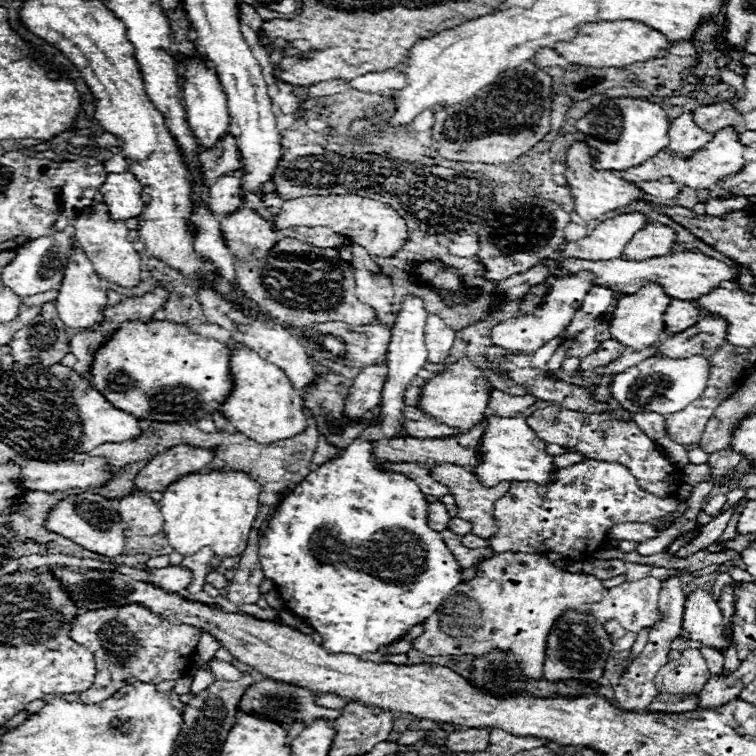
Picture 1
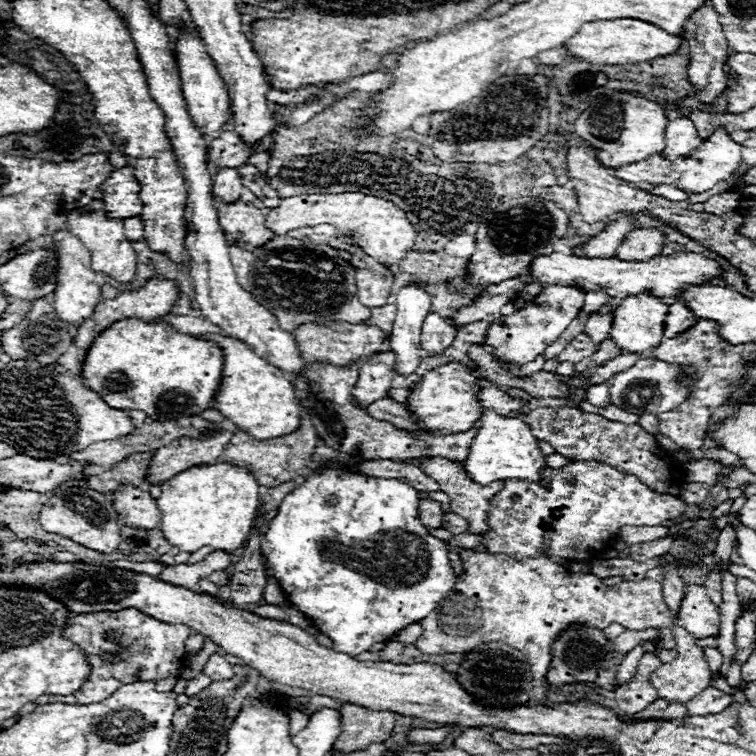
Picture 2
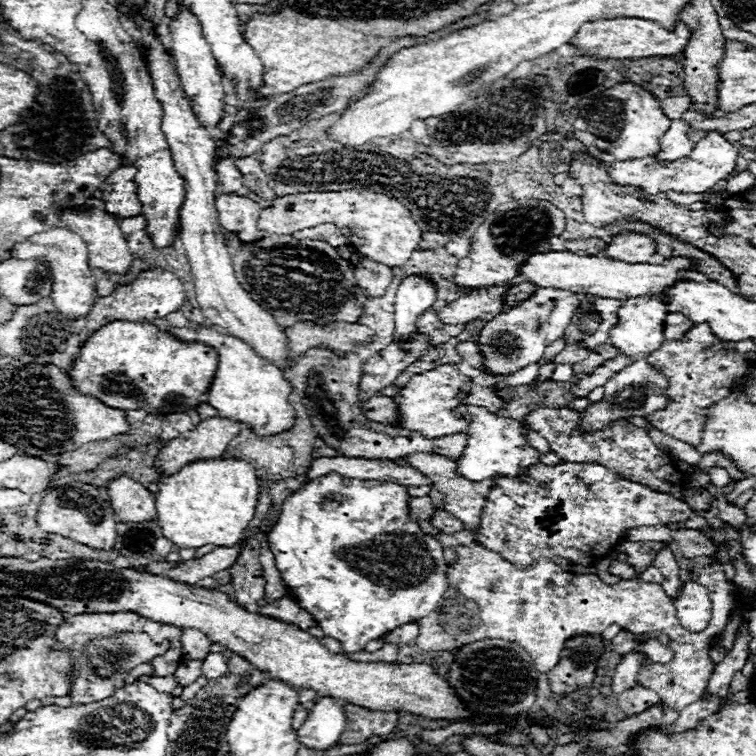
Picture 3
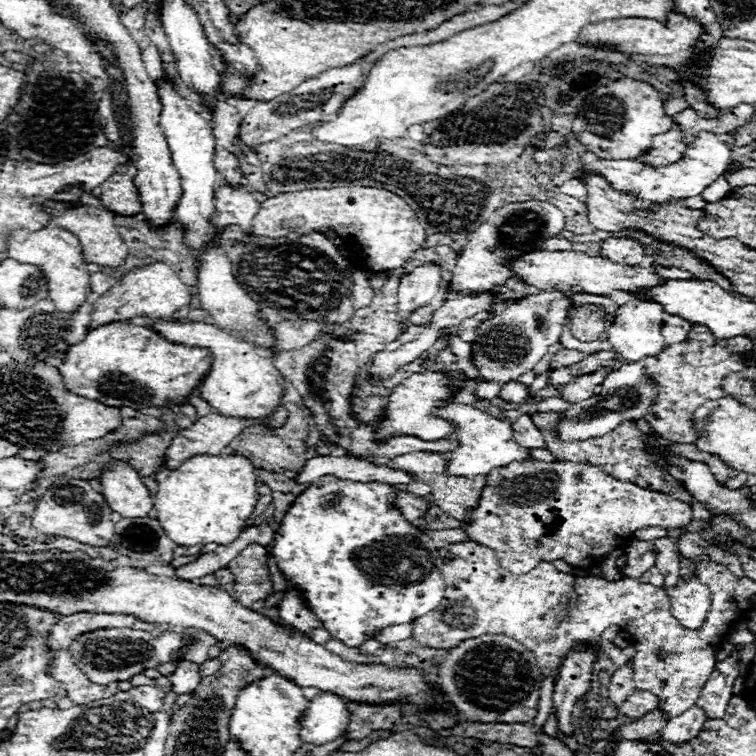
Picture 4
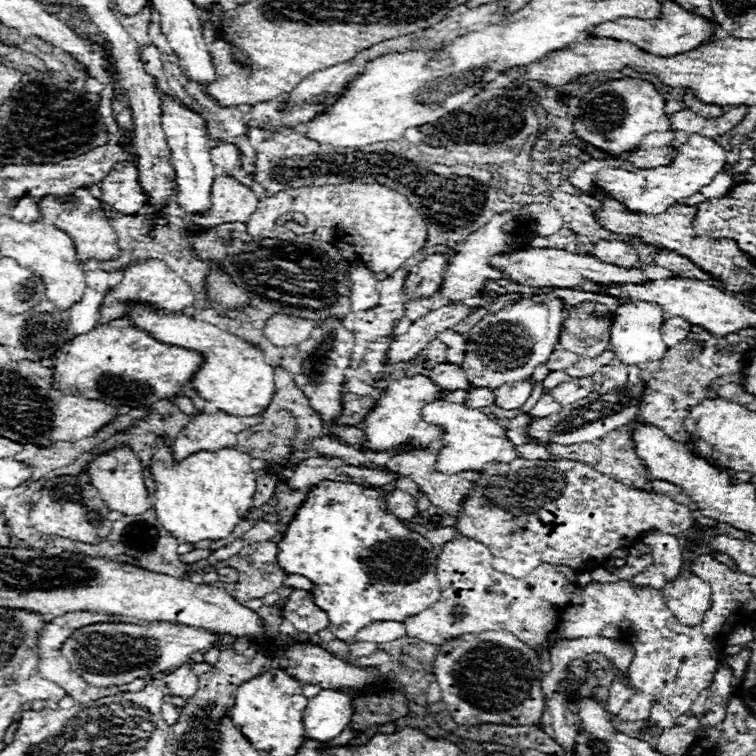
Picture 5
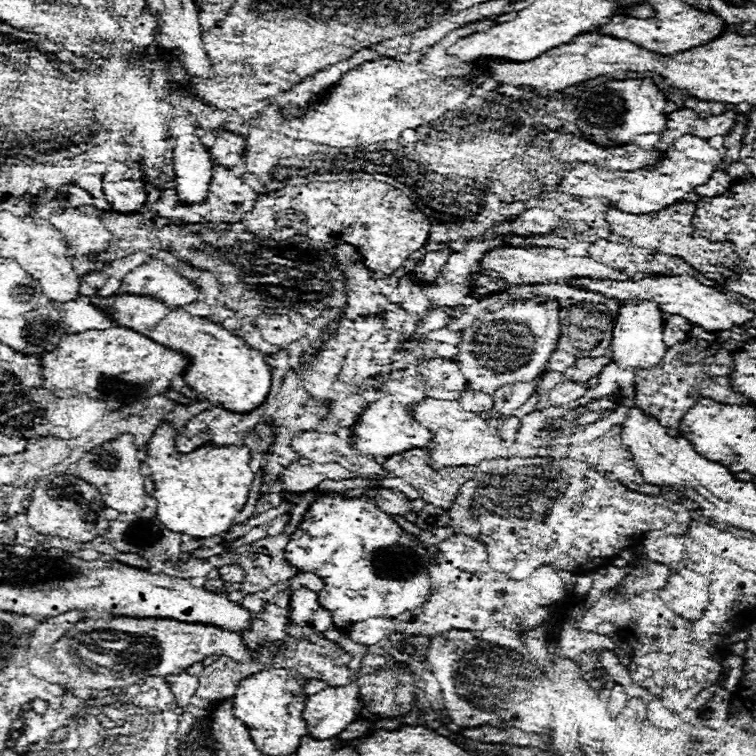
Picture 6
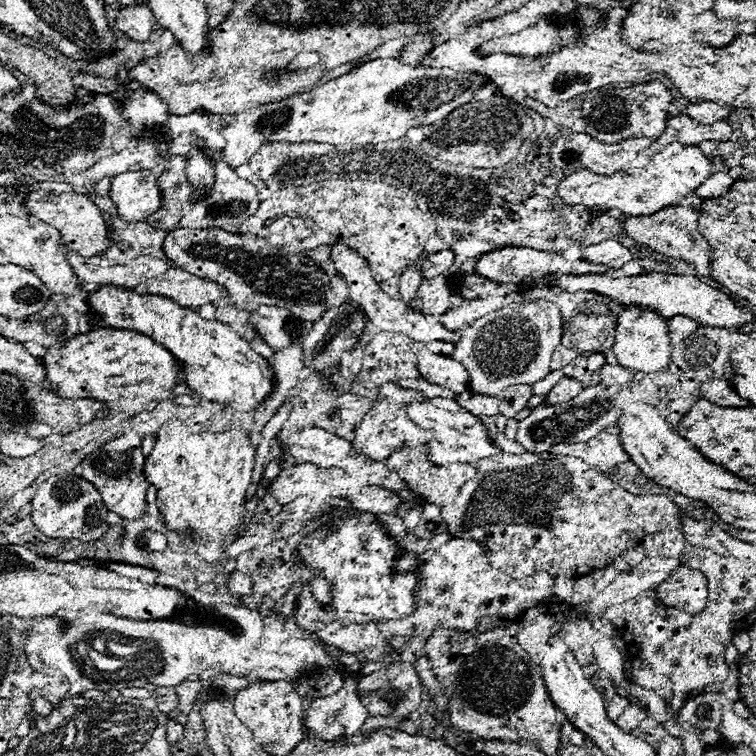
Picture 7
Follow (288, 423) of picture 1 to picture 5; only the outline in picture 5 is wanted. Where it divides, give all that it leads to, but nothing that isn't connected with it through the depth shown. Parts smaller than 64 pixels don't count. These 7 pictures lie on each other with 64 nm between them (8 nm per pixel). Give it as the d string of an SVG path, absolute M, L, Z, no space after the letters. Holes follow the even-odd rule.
M128 302L126 308L128 308L126 320L132 320L136 328L152 334L160 342L186 350L198 350L204 356L204 364L190 380L200 398L208 402L216 402L218 410L224 410L226 414L232 416L254 416L260 414L270 404L276 388L274 370L272 366L266 364L262 352L256 346L210 322L196 320L182 312L166 314L160 308L152 308L150 304L140 304L140 302Z

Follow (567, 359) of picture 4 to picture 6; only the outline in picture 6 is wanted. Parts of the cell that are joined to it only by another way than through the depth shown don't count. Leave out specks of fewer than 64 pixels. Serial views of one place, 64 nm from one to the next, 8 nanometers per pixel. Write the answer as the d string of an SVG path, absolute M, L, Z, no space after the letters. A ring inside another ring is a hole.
M556 348L556 352L552 352L552 356L550 356L548 370L560 370L562 372L566 366L574 364L574 360L576 360L576 354L572 354L564 348Z

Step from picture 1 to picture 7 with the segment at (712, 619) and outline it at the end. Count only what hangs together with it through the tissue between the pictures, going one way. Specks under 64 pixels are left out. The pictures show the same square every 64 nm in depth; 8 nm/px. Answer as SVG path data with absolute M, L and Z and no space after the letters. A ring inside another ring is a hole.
M680 566L664 584L660 584L660 588L654 590L654 594L666 606L696 614L706 606L706 578L694 568Z

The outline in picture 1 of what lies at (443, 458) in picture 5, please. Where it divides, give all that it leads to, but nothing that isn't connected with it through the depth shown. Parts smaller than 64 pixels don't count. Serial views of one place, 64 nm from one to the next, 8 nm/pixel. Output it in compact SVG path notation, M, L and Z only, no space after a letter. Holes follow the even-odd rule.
M486 416L486 430L478 444L480 452L484 452L484 460L476 468L472 468L472 474L486 486L494 486L502 480L512 482L536 482L546 484L550 482L550 472L554 472L552 456L546 454L546 444L540 440L526 424L524 418L500 418L500 416Z

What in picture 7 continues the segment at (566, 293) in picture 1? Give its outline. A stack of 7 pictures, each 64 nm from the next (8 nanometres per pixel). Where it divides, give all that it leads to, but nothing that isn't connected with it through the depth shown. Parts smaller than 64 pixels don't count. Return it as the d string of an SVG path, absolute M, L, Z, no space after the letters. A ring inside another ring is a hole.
M548 300L508 302L470 326L462 326L458 334L460 338L448 356L468 370L468 390L478 396L498 398L508 386L534 384L552 372L552 354L562 340L562 314Z

